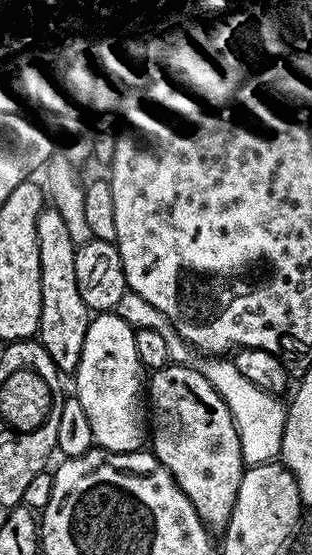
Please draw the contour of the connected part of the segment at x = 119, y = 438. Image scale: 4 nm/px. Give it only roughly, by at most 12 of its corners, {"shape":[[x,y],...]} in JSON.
{"shape":[[91,317],[74,394],[99,447],[138,452],[150,428],[136,328]]}

